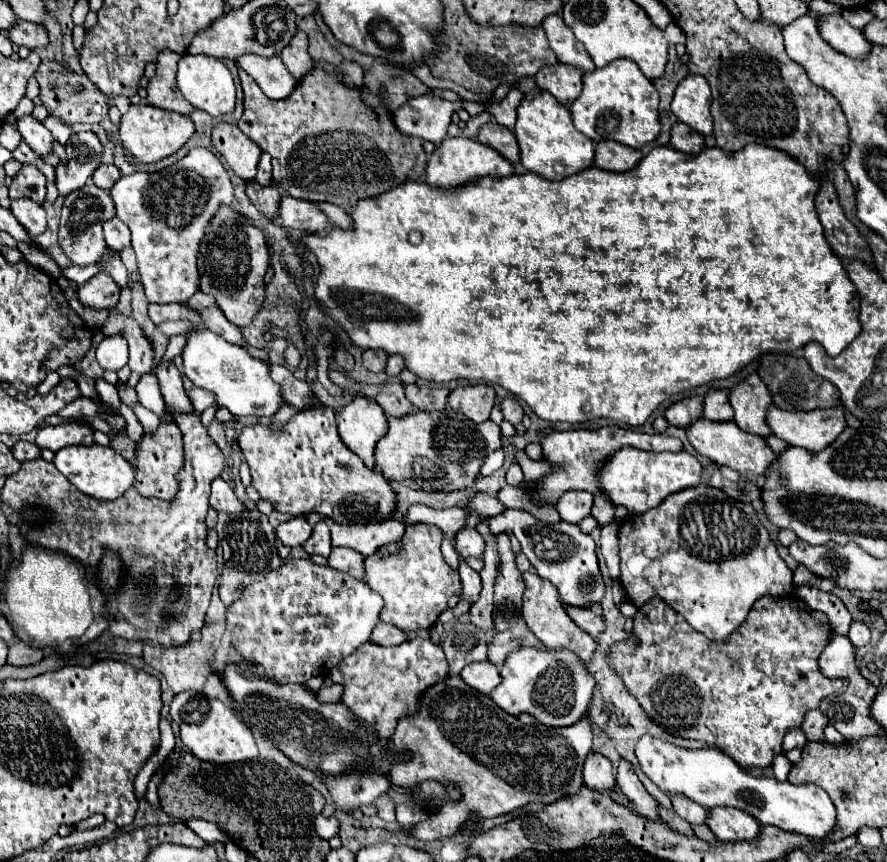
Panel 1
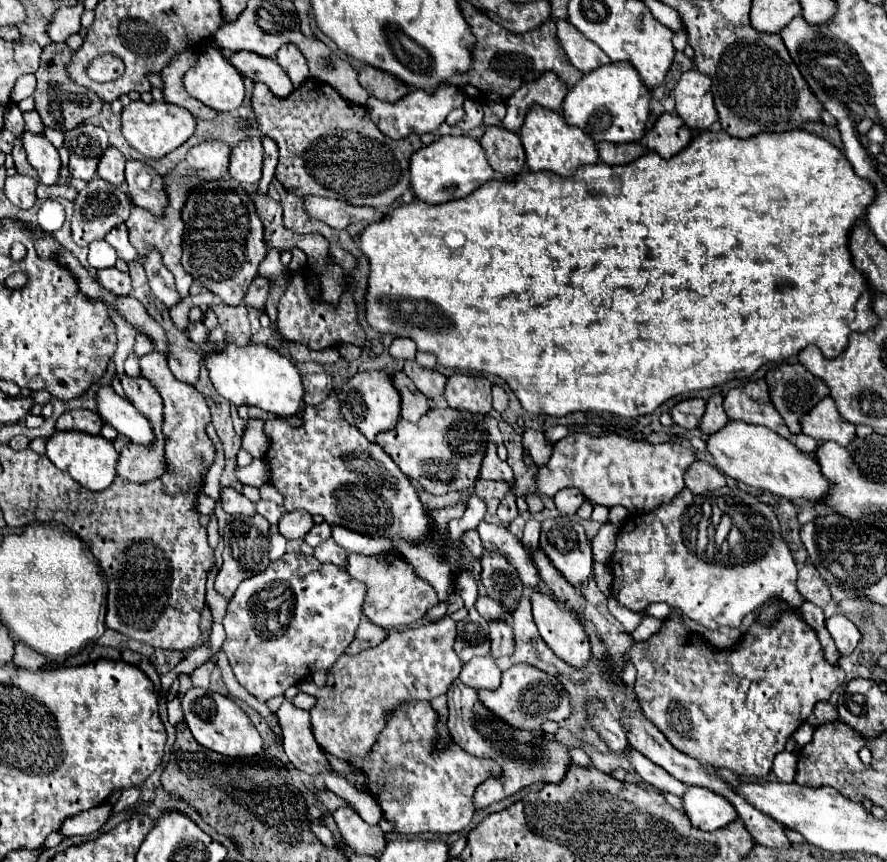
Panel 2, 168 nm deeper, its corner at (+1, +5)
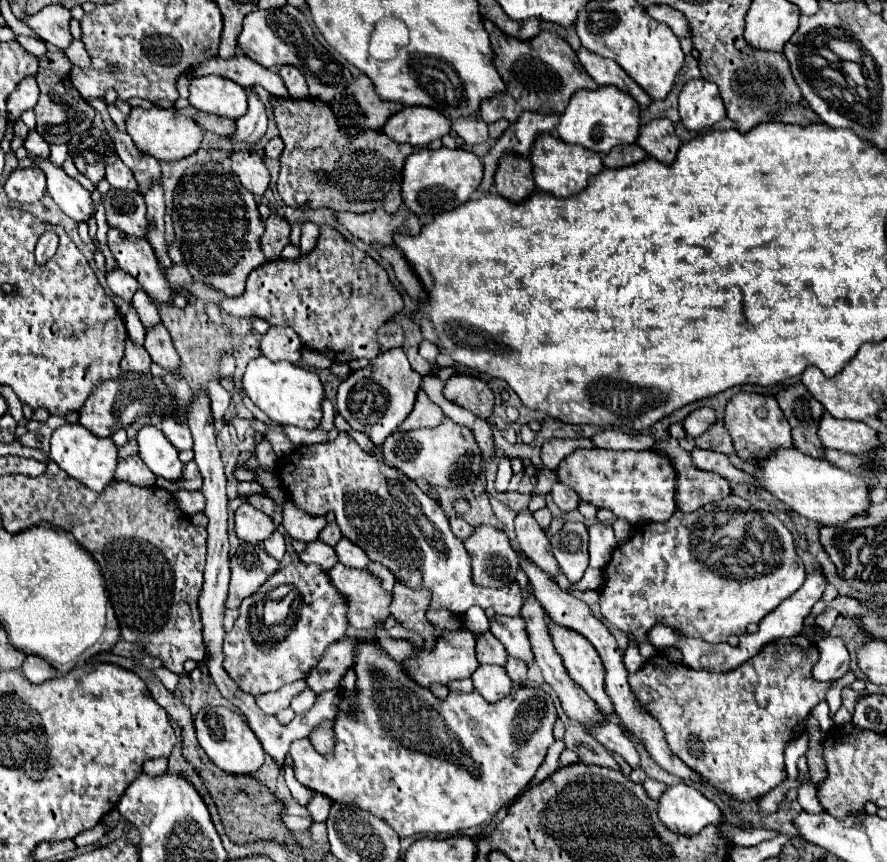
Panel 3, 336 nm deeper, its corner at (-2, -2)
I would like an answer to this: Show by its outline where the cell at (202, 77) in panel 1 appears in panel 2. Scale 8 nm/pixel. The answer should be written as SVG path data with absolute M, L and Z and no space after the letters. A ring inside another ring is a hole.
M214 47L206 49L198 63L184 75L184 87L194 99L218 111L234 111L244 101L240 73Z

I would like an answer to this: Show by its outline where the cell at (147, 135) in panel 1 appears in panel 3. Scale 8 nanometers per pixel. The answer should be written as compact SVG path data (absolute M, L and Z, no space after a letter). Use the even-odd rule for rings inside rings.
M153 106L149 110L145 108L133 108L131 114L127 116L127 134L133 138L135 146L159 162L169 162L169 160L181 160L189 154L193 154L203 140L203 130L195 124L193 118L179 114L175 108L159 108Z

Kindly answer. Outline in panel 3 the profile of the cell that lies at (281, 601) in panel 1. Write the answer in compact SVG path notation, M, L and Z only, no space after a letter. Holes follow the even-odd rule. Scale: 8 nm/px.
M305 562L287 564L279 568L273 576L269 576L269 580L255 594L251 594L241 602L239 618L231 634L225 636L223 668L243 692L249 692L253 696L277 692L285 684L303 680L307 678L309 670L319 664L325 650L347 634L349 628L347 608L349 608L347 598L331 584L331 578L323 568Z

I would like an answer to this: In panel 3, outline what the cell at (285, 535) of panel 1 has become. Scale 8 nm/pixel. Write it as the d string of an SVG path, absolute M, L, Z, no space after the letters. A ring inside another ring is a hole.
M287 496L287 504L283 508L283 526L285 532L293 540L303 540L303 542L315 542L319 532L325 528L325 518L323 516L309 516L307 512L301 512L299 508L293 508L293 502Z

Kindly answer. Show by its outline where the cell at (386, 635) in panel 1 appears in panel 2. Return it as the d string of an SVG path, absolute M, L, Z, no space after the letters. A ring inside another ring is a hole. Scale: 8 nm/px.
M362 619L360 625L358 625L358 633L356 633L354 641L348 645L346 653L354 655L354 653L360 653L360 651L364 651L364 649L372 649L372 647L376 647L378 643L382 643L384 637L386 637L386 633L384 633L382 627L370 623L368 619Z

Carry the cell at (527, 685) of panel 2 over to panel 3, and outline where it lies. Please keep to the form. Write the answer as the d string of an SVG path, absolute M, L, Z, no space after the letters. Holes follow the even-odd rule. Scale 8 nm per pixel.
M359 644L353 668L357 672L357 684L355 686L357 686L357 690L361 690L361 704L357 704L357 712L351 712L351 714L339 712L339 716L335 718L337 742L335 742L333 752L327 754L327 756L317 754L307 738L295 740L291 744L289 754L295 760L295 778L303 786L307 786L309 790L319 792L319 794L327 796L333 802L351 804L351 806L357 806L357 808L361 808L365 812L371 812L379 820L387 822L401 838L413 836L413 834L457 834L457 832L463 832L467 828L481 826L481 824L489 822L493 818L493 814L503 804L513 800L529 784L529 780L533 778L537 768L543 764L549 746L555 742L553 724L557 722L557 710L555 710L555 704L553 704L551 696L545 694L543 690L539 690L539 688L519 686L507 698L503 698L503 700L499 700L495 704L485 704L485 700L481 698L479 692L471 692L471 694L455 694L455 692L451 692L445 700L439 700L427 688L417 688L417 684L413 684L413 680L409 680L401 672L401 668L397 668L397 662L391 656L387 656L387 652L383 652L379 646L373 646L373 644Z

